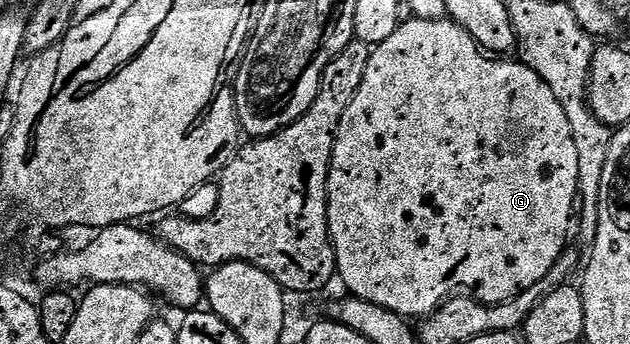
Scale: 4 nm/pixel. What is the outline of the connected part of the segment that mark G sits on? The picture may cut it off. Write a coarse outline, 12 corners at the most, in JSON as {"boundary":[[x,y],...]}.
{"boundary":[[446,18],[371,49],[326,204],[421,320],[563,257],[572,127]]}

